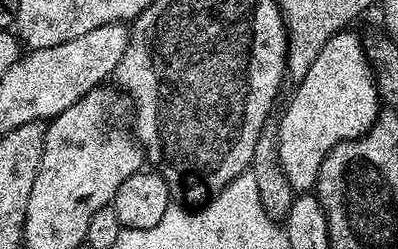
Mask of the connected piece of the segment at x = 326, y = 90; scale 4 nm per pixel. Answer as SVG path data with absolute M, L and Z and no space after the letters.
M348 31L336 32L326 46L318 50L318 58L314 58L310 70L299 77L297 84L300 85L280 122L278 160L283 164L288 179L300 190L311 189L317 183L321 161L333 149L338 136L336 132L351 133L352 124L361 124L361 129L367 130L378 116L378 92L372 89L374 72L364 57L365 45L362 42L360 45L359 38Z

